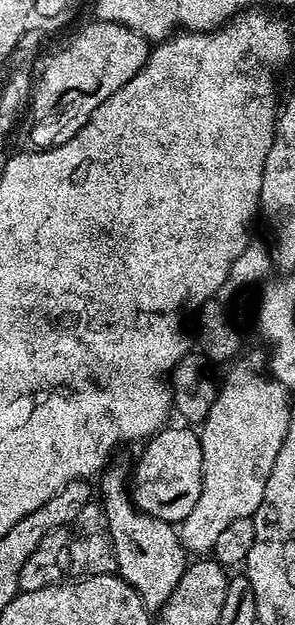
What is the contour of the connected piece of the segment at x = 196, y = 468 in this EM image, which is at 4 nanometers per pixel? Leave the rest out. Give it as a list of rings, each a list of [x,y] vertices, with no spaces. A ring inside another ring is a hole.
[[[167,425],[157,435],[145,440],[142,456],[132,467],[134,504],[165,523],[181,525],[200,501],[202,488],[202,440],[197,430],[186,425]]]

